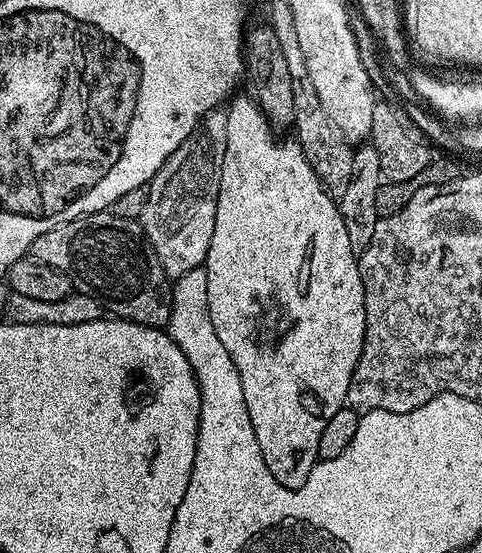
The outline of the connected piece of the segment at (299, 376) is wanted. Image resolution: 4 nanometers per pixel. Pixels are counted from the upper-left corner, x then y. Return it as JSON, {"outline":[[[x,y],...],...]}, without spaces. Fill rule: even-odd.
{"outline":[[[242,93],[230,100],[231,107],[227,113],[227,140],[225,141],[225,161],[221,165],[221,189],[217,197],[217,217],[213,229],[213,241],[209,241],[207,254],[207,316],[213,321],[213,329],[221,340],[223,348],[229,352],[231,363],[237,365],[239,389],[245,397],[247,419],[253,421],[255,443],[261,445],[261,457],[269,469],[269,473],[281,485],[294,489],[305,485],[311,476],[311,470],[319,459],[321,432],[329,417],[337,413],[337,409],[345,406],[347,390],[353,377],[353,369],[361,357],[363,338],[365,337],[365,289],[361,285],[359,261],[353,245],[349,245],[349,233],[345,233],[345,221],[339,212],[339,204],[331,194],[323,188],[322,181],[313,165],[305,157],[301,145],[294,138],[278,139],[274,135],[273,124],[264,115],[262,108],[254,98]]]}

